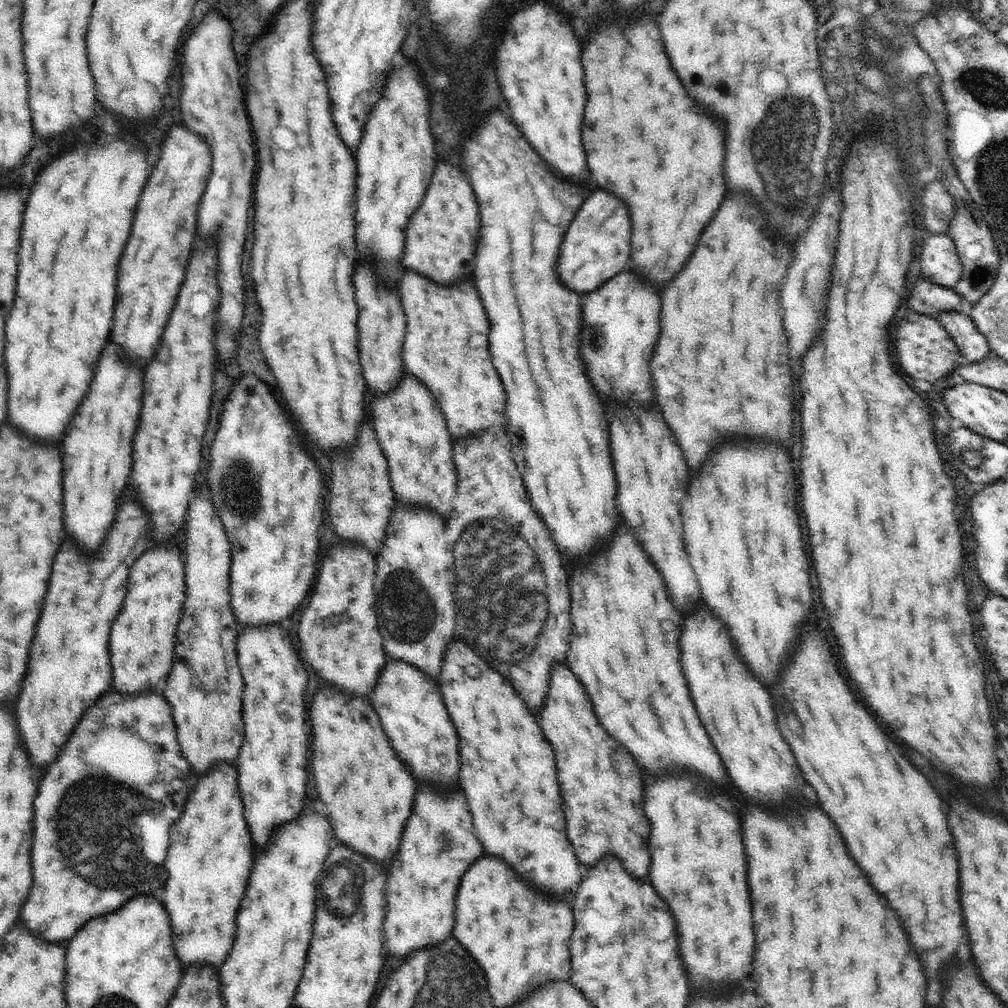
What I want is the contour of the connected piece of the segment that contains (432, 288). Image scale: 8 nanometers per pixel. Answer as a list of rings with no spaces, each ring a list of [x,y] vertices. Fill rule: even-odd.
[[[408,270],[400,282],[400,296],[408,316],[404,342],[406,372],[422,380],[436,396],[454,438],[472,436],[490,426],[504,426],[506,392],[492,366],[488,348],[490,320],[480,294],[470,278],[458,284],[436,284],[434,280]]]

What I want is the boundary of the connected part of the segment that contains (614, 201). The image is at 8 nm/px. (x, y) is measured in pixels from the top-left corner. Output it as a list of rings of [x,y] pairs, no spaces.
[[[600,188],[590,198],[586,198],[564,236],[558,264],[564,284],[580,294],[588,294],[622,272],[630,258],[630,230],[632,224],[628,208],[618,196]]]

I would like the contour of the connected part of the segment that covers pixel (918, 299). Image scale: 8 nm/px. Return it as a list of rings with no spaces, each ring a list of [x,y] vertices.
[[[928,279],[918,280],[908,306],[916,313],[938,317],[942,313],[962,312],[961,296],[954,290],[934,284]]]

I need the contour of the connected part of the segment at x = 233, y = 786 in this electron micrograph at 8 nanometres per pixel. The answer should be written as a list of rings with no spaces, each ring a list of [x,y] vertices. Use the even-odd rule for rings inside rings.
[[[214,764],[204,776],[200,776],[196,788],[188,794],[182,816],[172,824],[172,832],[170,832],[172,846],[168,848],[168,856],[166,856],[168,882],[162,900],[170,914],[174,948],[186,966],[194,962],[200,964],[206,962],[220,968],[232,948],[232,940],[236,932],[236,912],[244,896],[244,888],[248,884],[252,858],[254,858],[252,834],[248,830],[242,812],[244,806],[238,788],[236,768],[232,764]]]

